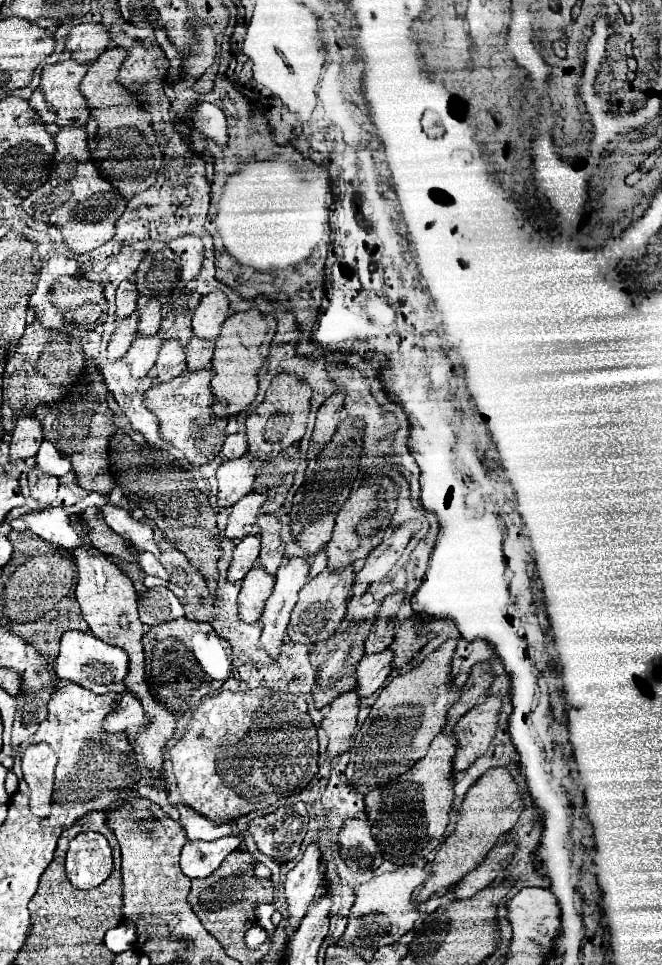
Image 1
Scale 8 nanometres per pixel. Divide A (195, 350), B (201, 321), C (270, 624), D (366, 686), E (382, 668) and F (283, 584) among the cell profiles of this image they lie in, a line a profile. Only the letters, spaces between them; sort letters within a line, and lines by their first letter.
A
B
C F
D E

